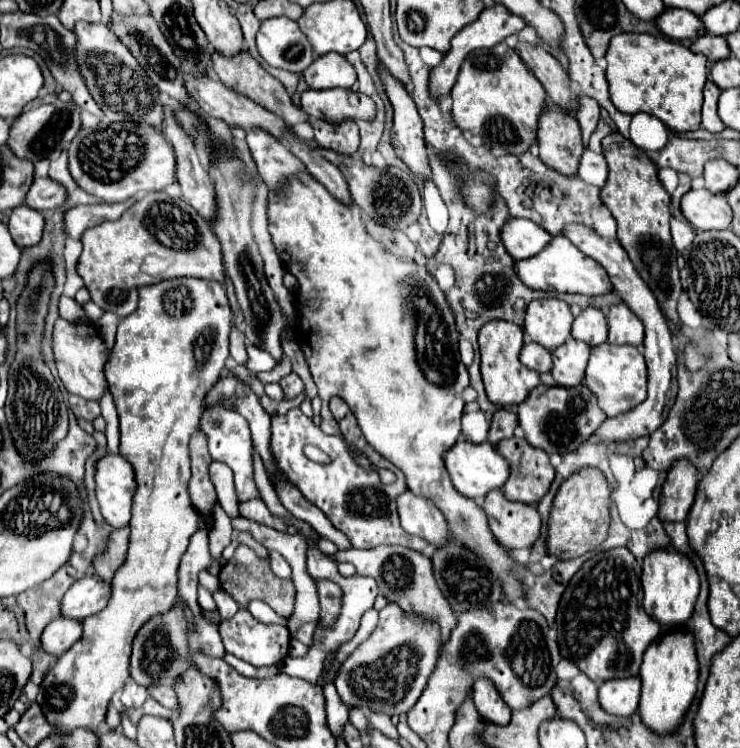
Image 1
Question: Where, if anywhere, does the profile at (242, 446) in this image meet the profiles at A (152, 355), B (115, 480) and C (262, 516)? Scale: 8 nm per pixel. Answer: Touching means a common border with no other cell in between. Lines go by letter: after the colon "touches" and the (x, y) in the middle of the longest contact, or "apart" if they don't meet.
A: touches (200, 417)
B: apart
C: touches (249, 500)

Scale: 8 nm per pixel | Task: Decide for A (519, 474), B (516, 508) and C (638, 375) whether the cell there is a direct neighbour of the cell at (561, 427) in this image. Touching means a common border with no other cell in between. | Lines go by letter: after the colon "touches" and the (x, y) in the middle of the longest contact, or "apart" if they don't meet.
A: touches (534, 445)
B: apart
C: touches (596, 398)

